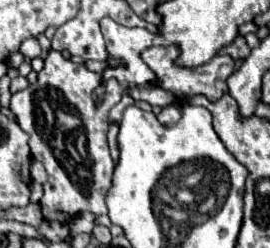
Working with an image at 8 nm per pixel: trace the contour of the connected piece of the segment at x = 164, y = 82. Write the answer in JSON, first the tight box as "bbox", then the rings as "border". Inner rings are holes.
{"bbox":[141,45,235,101],"border":[[[159,45],[149,47],[141,53],[141,59],[149,65],[149,69],[157,77],[157,85],[165,91],[171,91],[177,99],[187,99],[193,95],[207,95],[207,99],[217,101],[223,93],[227,93],[227,77],[235,71],[235,61],[229,55],[215,55],[209,63],[199,67],[181,67],[175,63],[179,57],[179,51],[175,45]]]}

